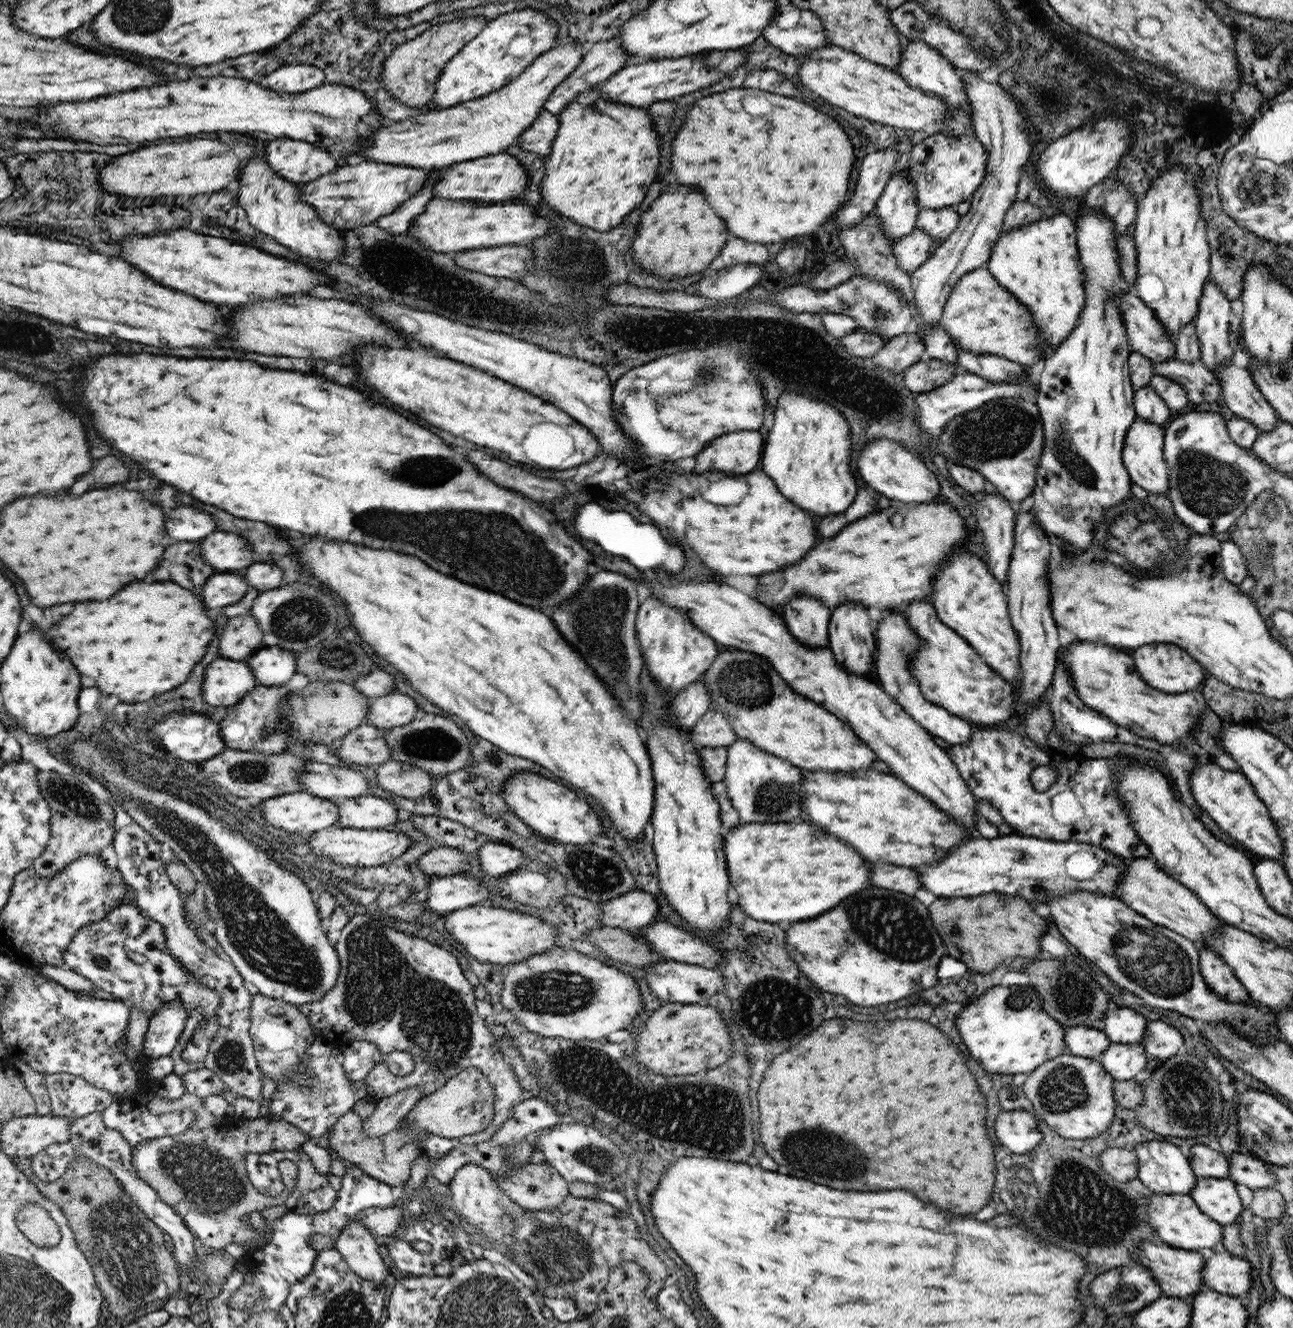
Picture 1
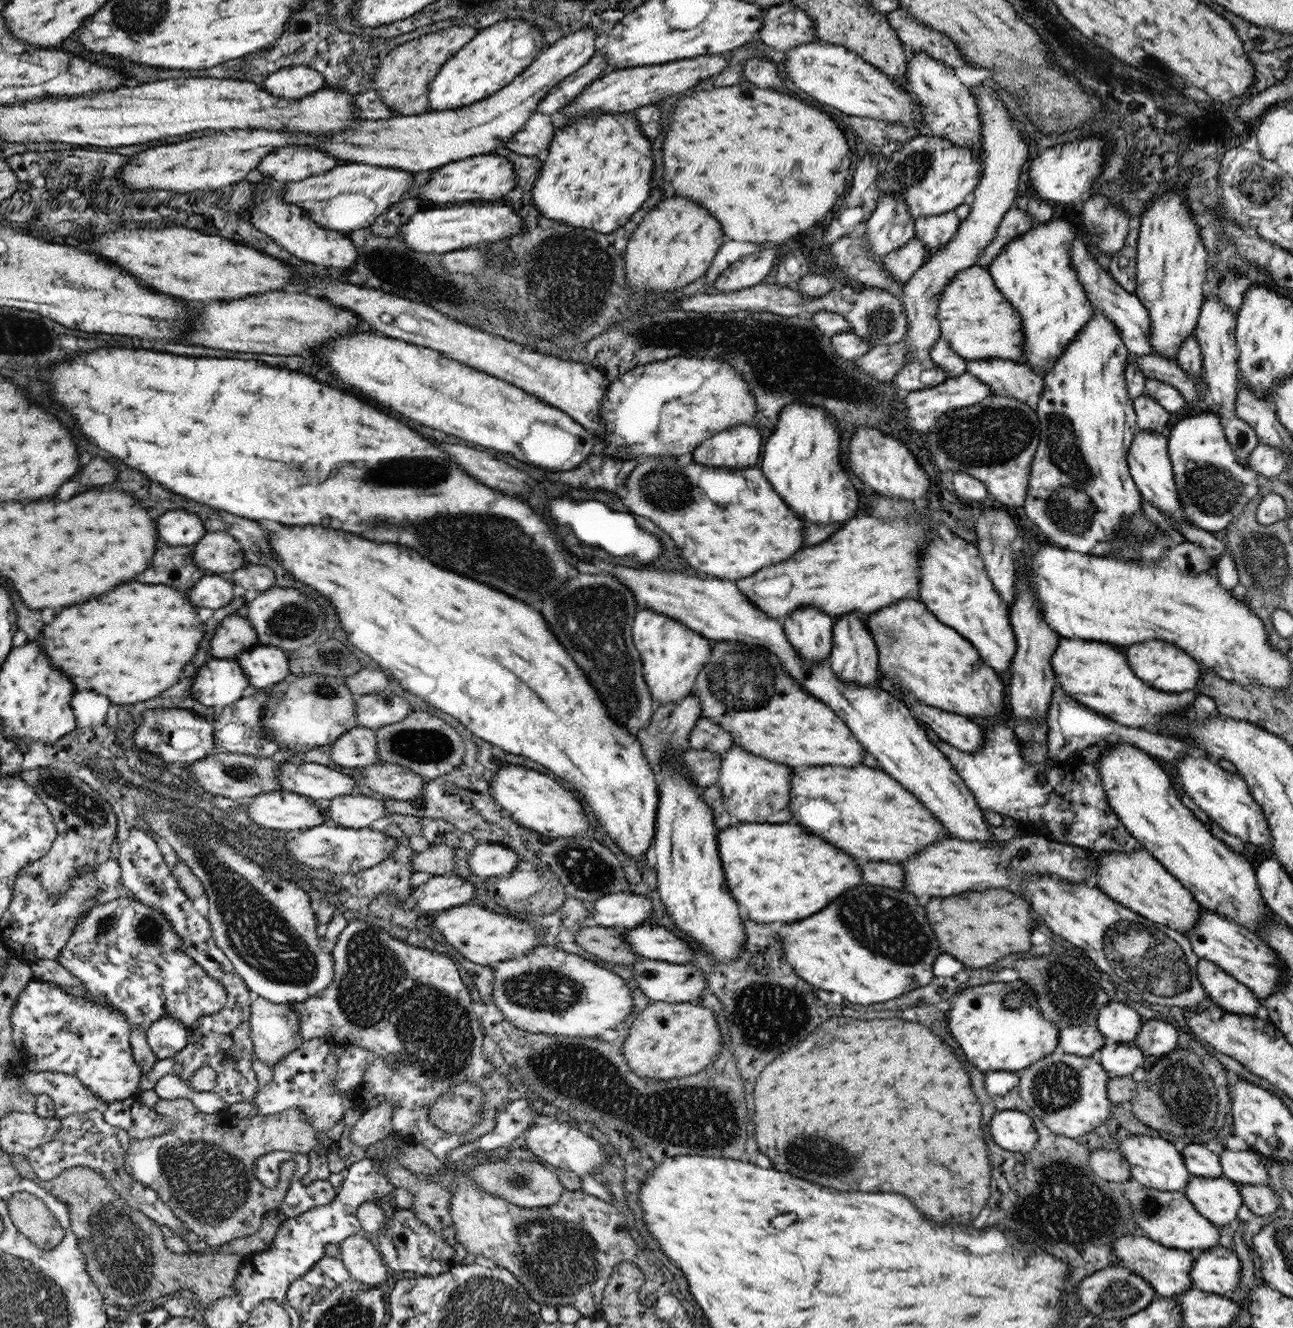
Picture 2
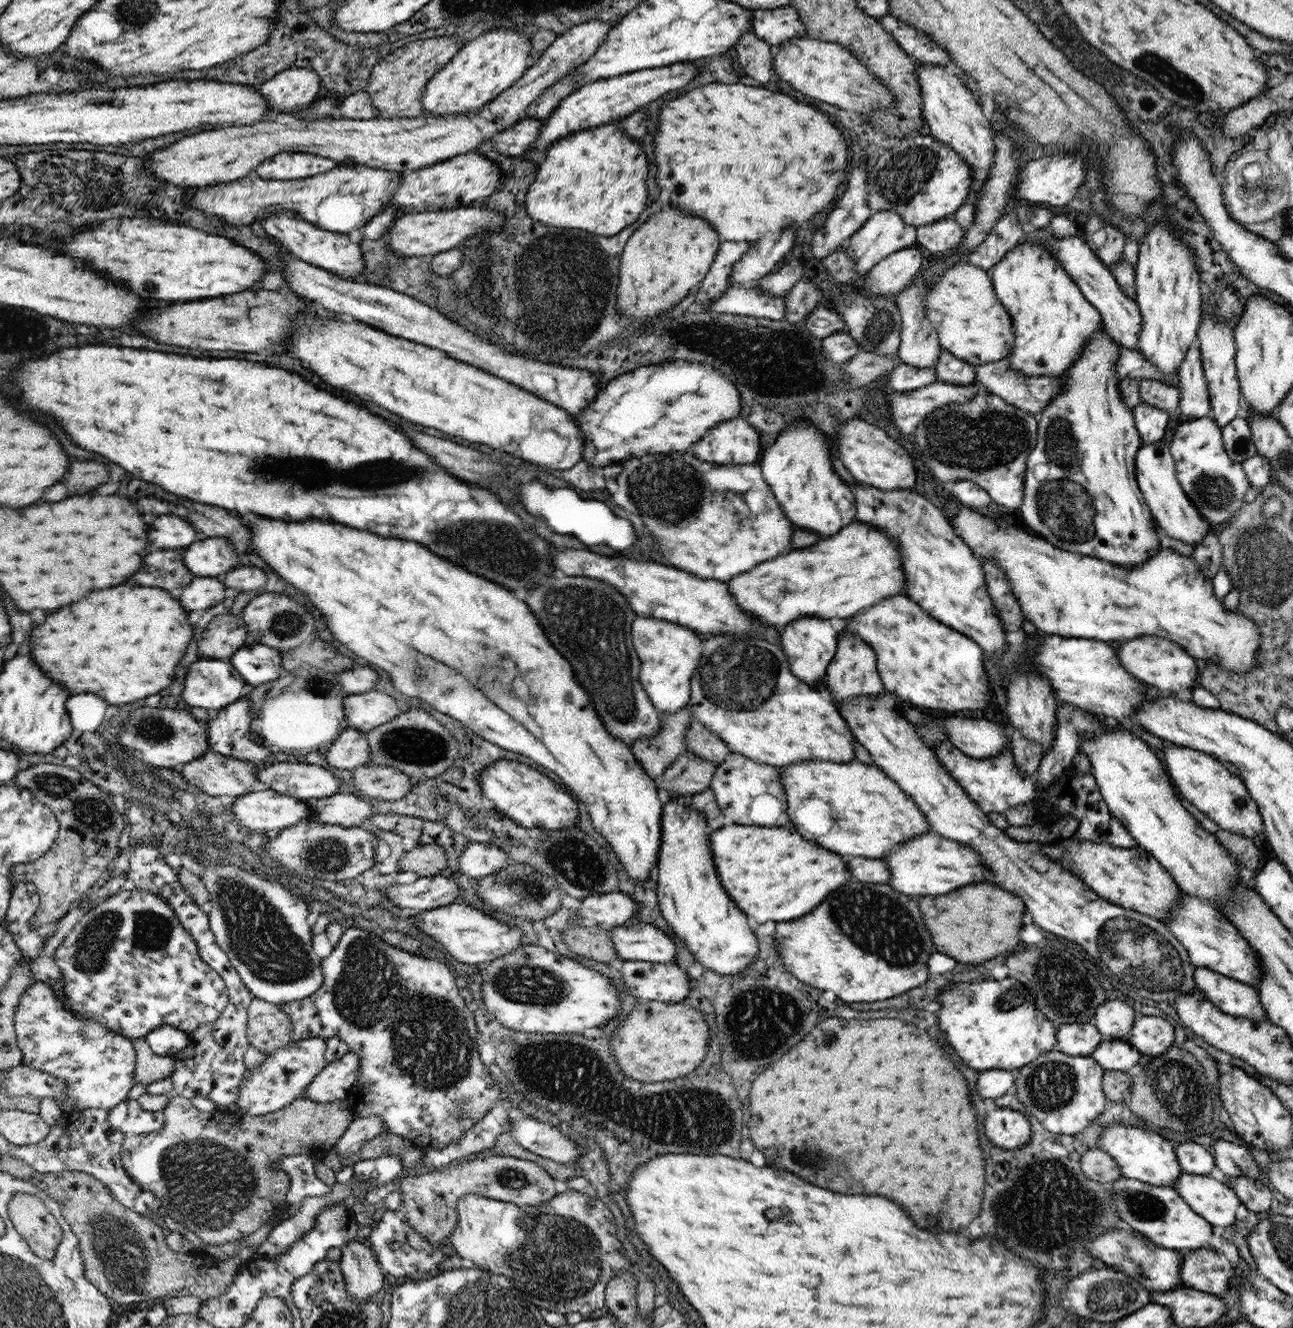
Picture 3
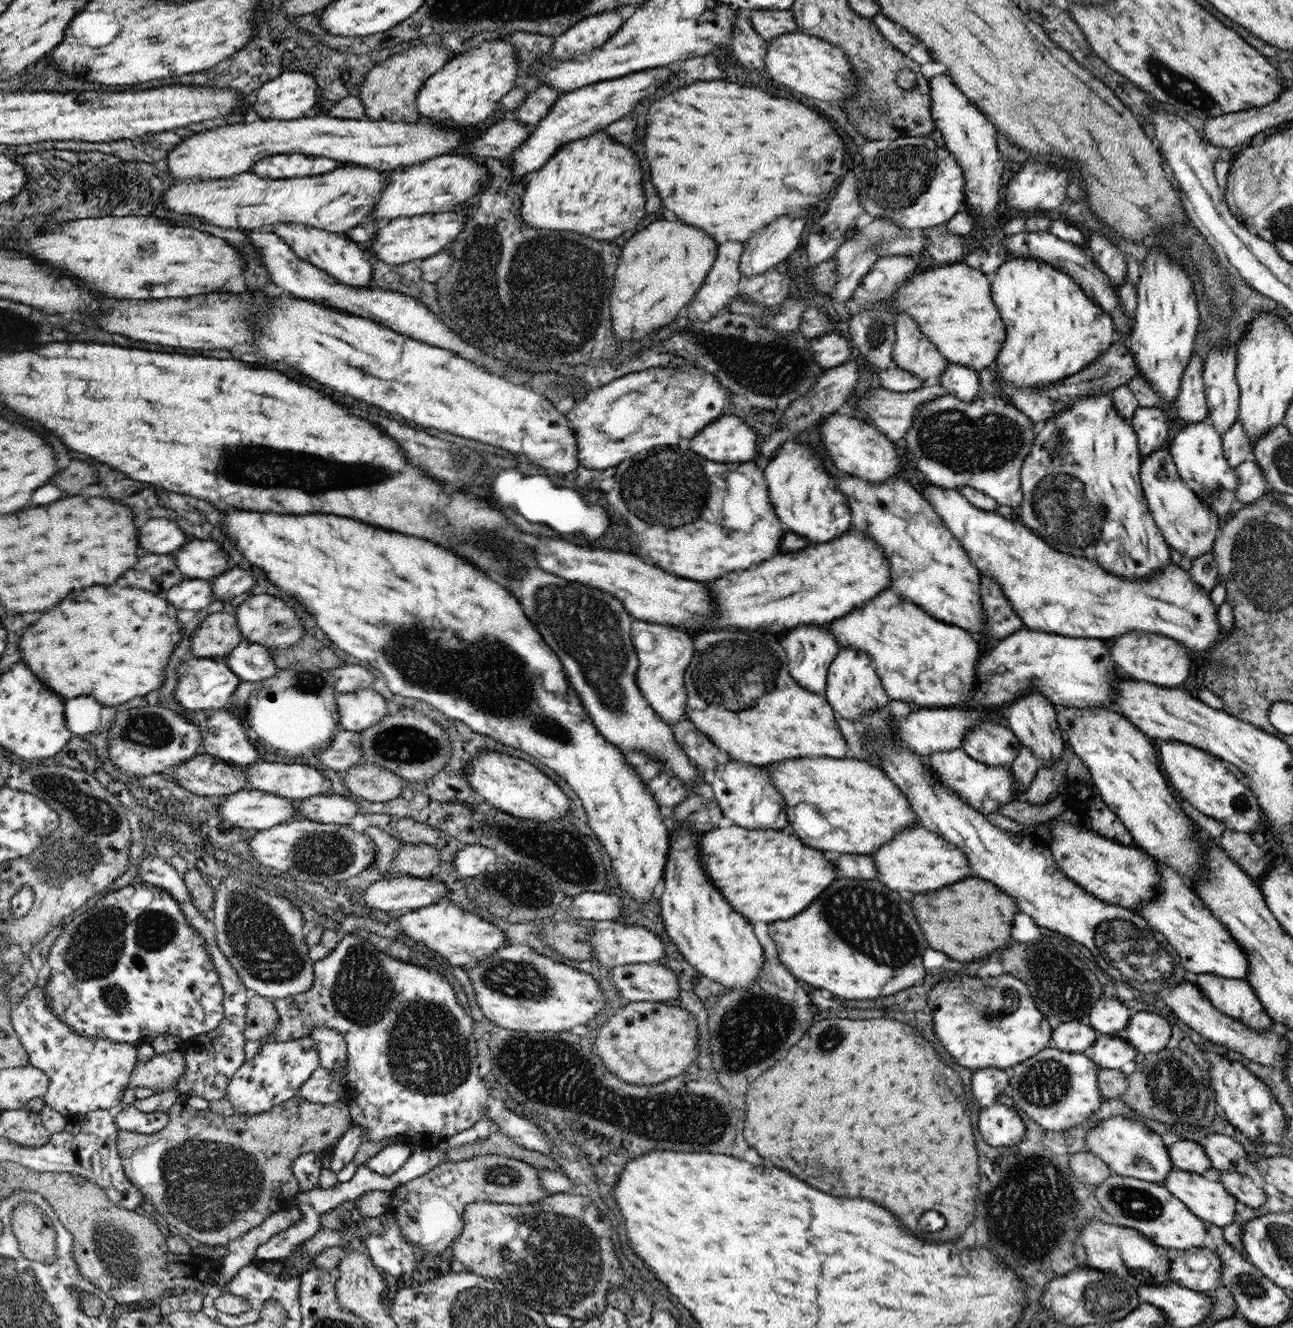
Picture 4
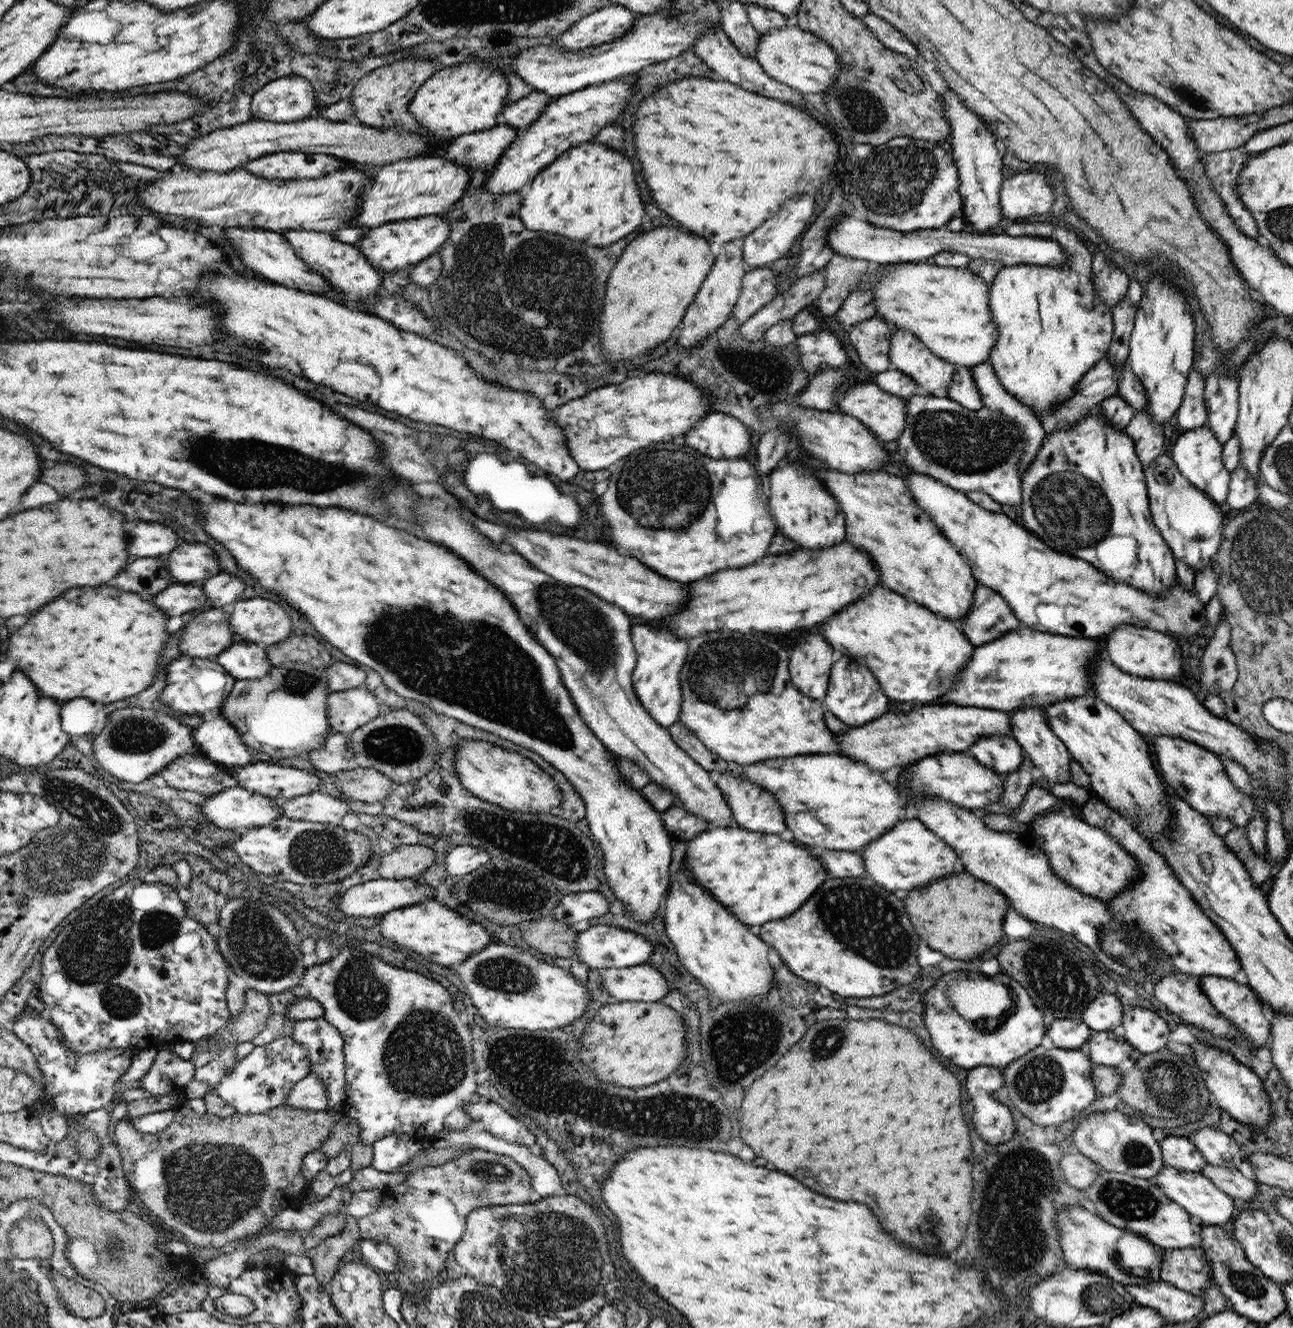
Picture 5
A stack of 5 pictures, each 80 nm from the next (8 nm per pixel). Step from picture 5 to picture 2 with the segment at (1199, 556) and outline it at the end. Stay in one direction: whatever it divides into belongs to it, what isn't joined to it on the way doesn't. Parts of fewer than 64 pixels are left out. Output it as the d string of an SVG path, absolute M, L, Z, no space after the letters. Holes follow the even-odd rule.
M1138 429L1128 449L1127 463L1130 476L1136 483L1136 488L1150 504L1153 504L1163 515L1180 519L1188 525L1192 525L1183 515L1183 508L1180 506L1179 492L1176 488L1172 463L1168 454L1167 438L1160 433L1149 433Z

